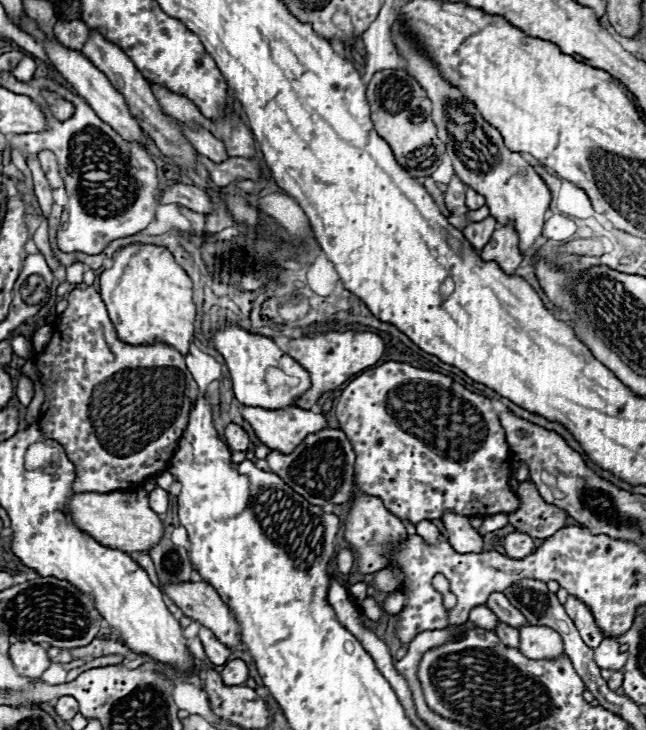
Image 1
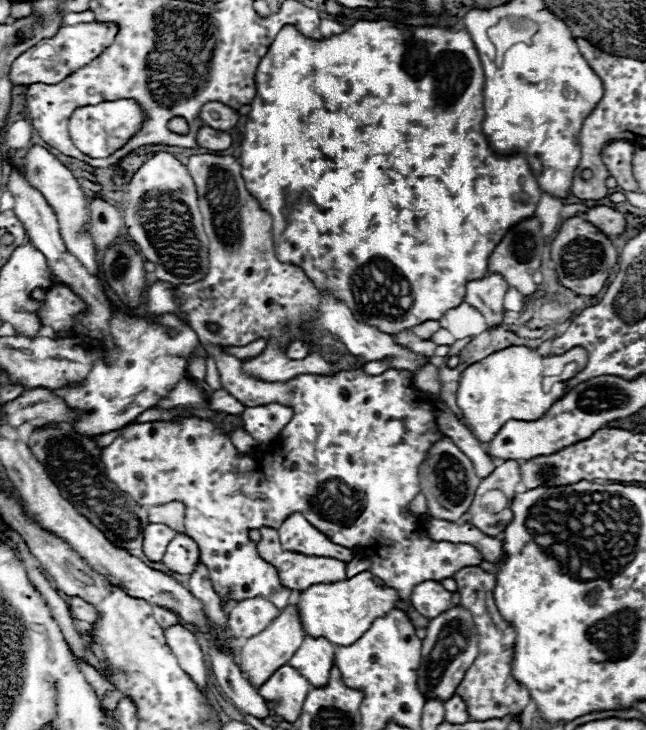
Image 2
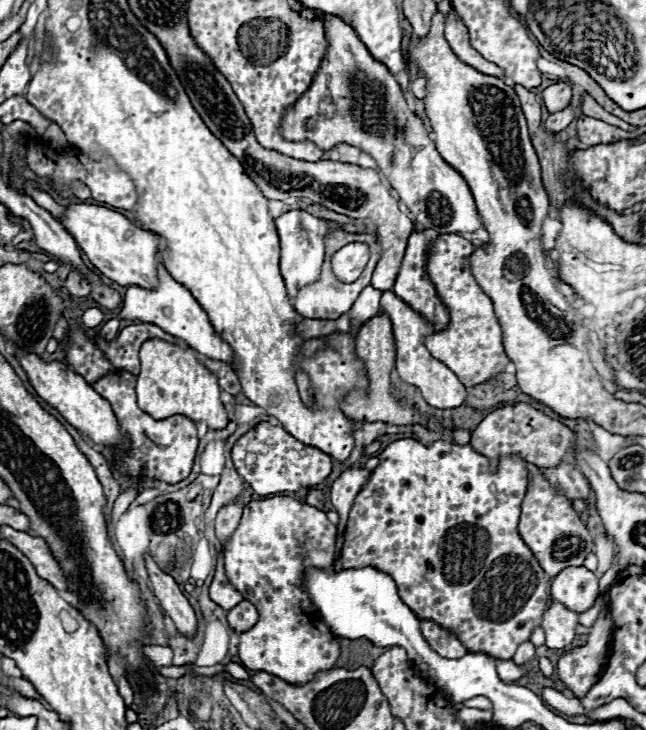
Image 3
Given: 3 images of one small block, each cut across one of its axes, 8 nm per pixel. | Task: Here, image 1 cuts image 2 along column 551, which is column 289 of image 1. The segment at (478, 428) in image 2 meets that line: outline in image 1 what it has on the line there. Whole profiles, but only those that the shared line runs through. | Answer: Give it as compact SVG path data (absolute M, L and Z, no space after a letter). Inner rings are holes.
M226 324L222 330L214 332L214 346L224 356L226 366L230 370L230 378L234 382L234 394L236 394L238 402L244 406L252 406L252 408L258 406L258 408L266 408L266 410L282 410L288 406L296 406L296 400L312 386L310 374L296 360L292 360L288 354L284 354L274 344L272 338L266 338L260 334L250 334L238 326ZM272 366L284 370L288 376L298 378L300 384L292 390L268 390L264 376L266 376L266 370Z

